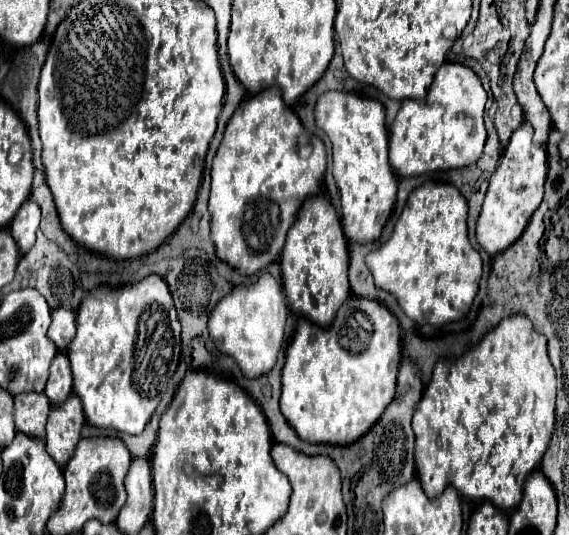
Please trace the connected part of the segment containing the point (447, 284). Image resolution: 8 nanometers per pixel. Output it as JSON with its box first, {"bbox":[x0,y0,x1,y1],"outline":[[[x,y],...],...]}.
{"bbox":[365,182,481,326],"outline":[[[429,182],[413,190],[391,238],[365,258],[377,288],[391,292],[417,324],[441,326],[459,320],[473,304],[481,256],[467,240],[467,202],[453,184]]]}

